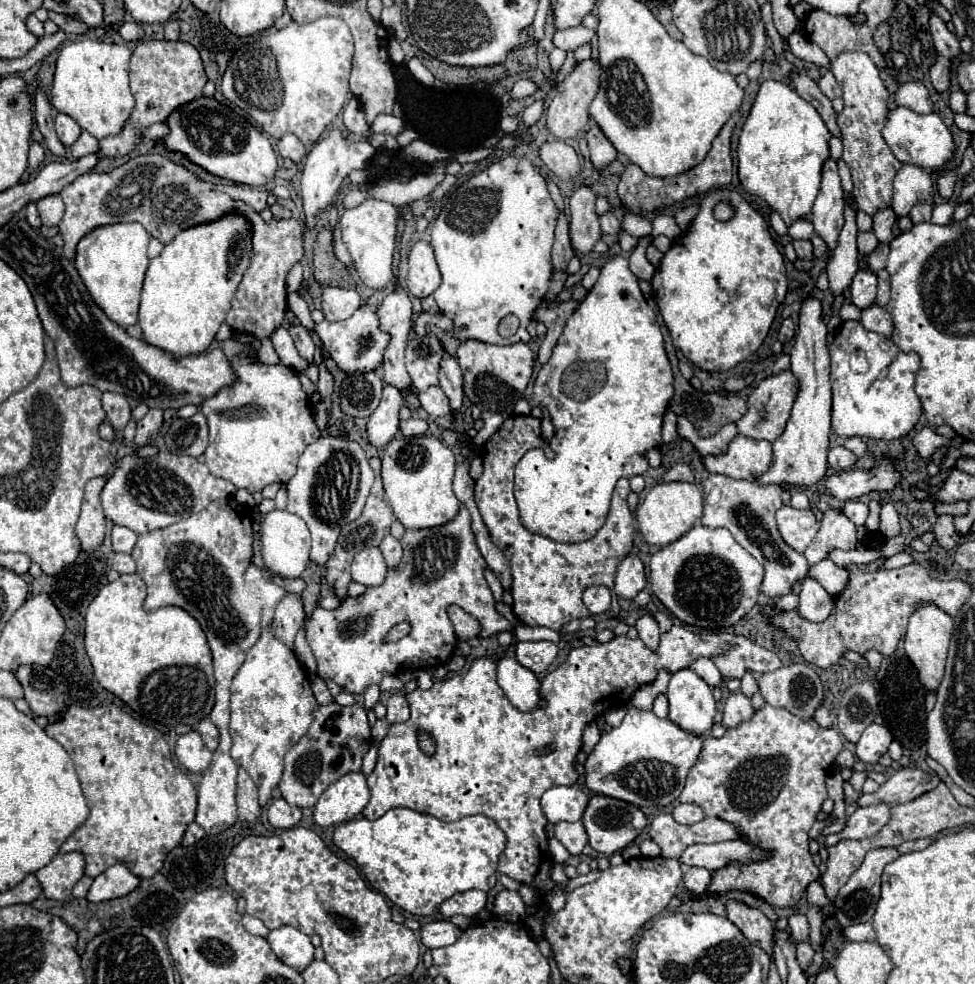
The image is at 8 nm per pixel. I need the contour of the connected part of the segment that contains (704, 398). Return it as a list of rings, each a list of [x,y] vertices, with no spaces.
[[[667,340],[667,354],[669,354],[669,360],[671,360],[671,366],[673,366],[673,372],[675,372],[675,394],[671,398],[671,406],[669,410],[673,410],[677,416],[685,416],[687,420],[691,420],[691,424],[695,426],[695,430],[699,432],[701,438],[707,438],[707,436],[713,436],[719,428],[723,428],[725,424],[729,422],[737,422],[745,412],[747,412],[747,404],[741,396],[735,394],[735,400],[733,400],[733,394],[705,394],[701,390],[695,390],[679,372],[677,368],[677,358],[675,358],[675,348],[673,344]]]

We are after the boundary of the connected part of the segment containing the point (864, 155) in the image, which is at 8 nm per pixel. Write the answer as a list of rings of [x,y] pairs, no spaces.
[[[843,52],[831,62],[831,72],[843,88],[845,108],[837,114],[837,124],[843,134],[843,160],[853,176],[853,194],[859,204],[859,210],[869,216],[877,214],[883,208],[891,206],[893,196],[893,178],[901,168],[901,162],[893,156],[891,148],[881,136],[881,128],[887,122],[887,98],[889,92],[879,78],[879,68],[863,52]]]

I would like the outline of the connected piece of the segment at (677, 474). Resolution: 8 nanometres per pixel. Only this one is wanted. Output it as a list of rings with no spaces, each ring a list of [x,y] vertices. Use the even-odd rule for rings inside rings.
[[[675,464],[671,470],[665,472],[663,480],[665,482],[673,482],[673,480],[679,480],[679,482],[695,482],[695,476],[693,476],[693,472],[689,470],[687,464]]]

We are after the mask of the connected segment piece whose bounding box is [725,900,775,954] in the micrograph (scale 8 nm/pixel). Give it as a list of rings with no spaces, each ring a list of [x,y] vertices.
[[[727,900],[725,910],[727,910],[727,918],[743,932],[743,936],[751,944],[757,944],[763,950],[767,950],[767,954],[771,954],[775,928],[773,922],[761,910],[751,908],[737,900]]]

